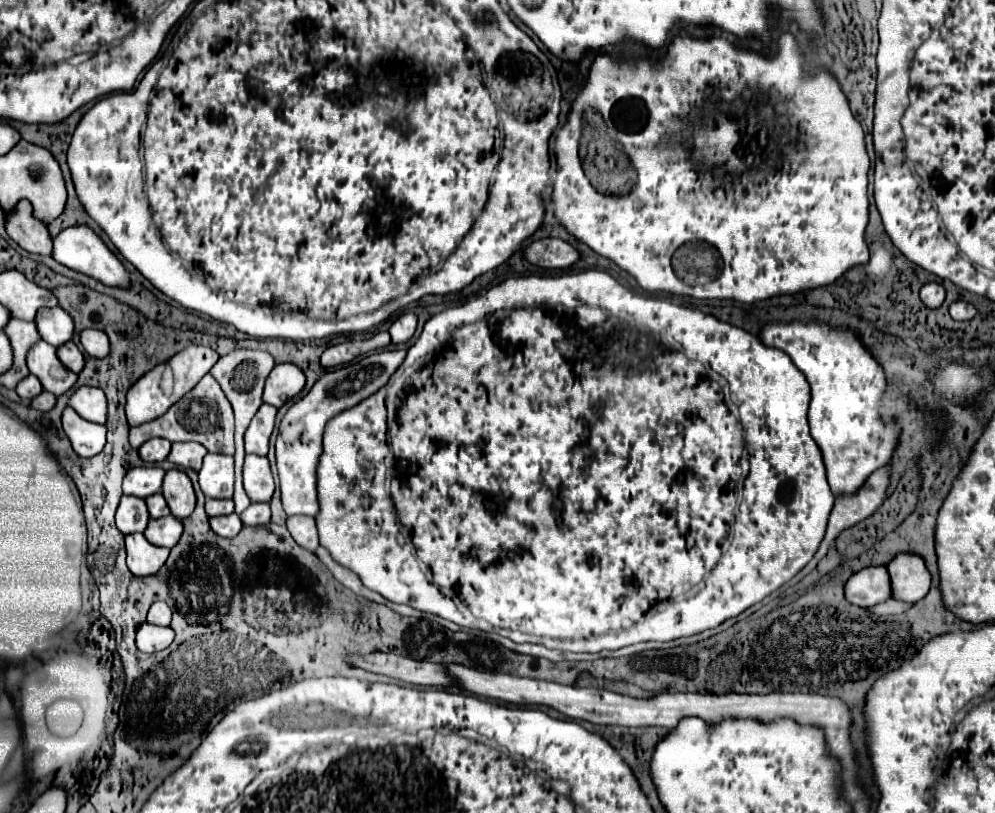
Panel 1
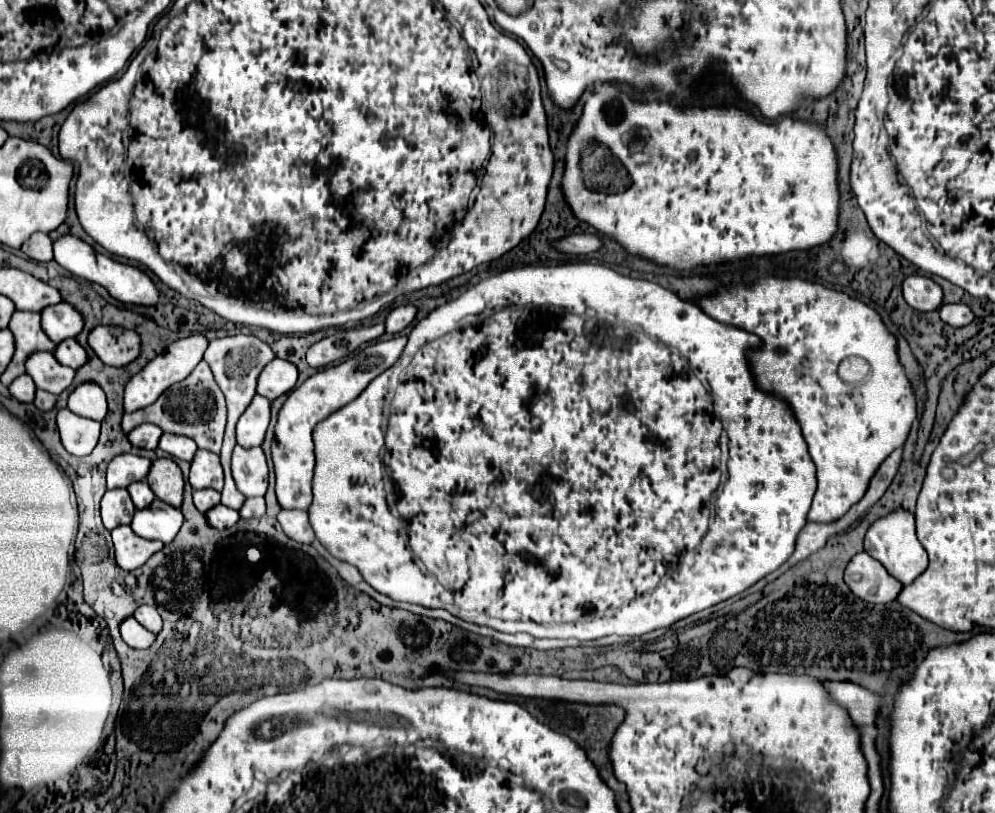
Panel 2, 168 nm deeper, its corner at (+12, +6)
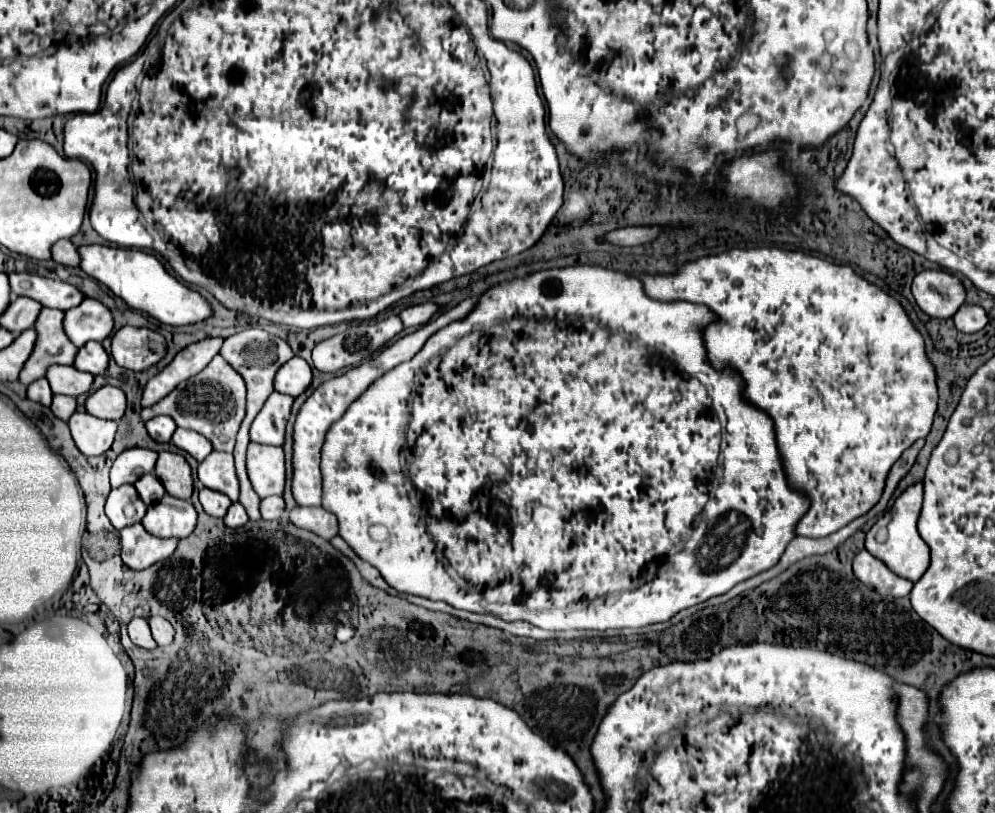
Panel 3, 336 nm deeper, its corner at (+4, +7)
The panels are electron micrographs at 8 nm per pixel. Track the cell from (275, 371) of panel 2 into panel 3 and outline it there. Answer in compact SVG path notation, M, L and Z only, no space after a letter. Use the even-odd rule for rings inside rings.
M294 356L284 366L280 366L280 370L276 372L274 390L296 398L298 394L302 394L308 388L310 382L312 382L312 370L310 370L308 362Z

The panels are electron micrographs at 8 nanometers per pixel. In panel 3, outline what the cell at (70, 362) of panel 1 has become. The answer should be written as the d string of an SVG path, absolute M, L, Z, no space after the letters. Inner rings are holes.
M86 342L84 346L78 348L74 366L90 374L102 374L108 366L108 354L100 342Z

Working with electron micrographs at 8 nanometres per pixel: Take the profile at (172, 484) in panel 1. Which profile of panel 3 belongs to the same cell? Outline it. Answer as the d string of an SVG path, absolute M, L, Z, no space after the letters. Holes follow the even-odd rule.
M160 452L154 474L170 496L180 500L188 500L192 496L192 474L182 454Z

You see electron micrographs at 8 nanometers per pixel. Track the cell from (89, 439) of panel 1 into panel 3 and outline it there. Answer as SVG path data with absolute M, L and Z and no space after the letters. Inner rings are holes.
M74 412L68 424L78 450L86 456L100 456L114 442L116 422L112 420L100 420L88 412Z

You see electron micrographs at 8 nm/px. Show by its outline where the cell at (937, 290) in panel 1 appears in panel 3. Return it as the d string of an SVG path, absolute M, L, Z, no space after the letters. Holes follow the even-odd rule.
M924 270L916 274L912 294L922 312L932 318L952 318L966 298L962 282L942 270Z

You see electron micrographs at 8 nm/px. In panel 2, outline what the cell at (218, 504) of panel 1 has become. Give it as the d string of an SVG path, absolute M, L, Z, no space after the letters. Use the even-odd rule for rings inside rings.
M200 489L200 491L194 491L194 505L198 511L206 513L208 509L212 509L214 505L220 503L220 493L214 491L214 489Z

